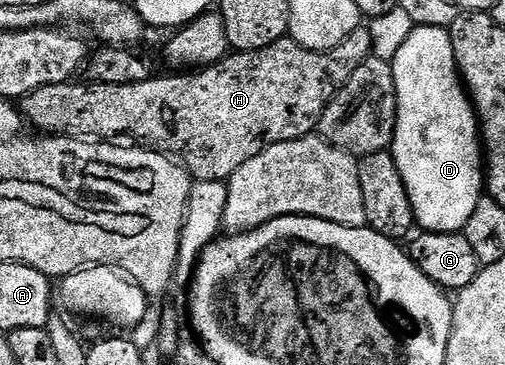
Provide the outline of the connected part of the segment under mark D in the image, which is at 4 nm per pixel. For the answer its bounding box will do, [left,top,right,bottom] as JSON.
[392,27,484,232]

